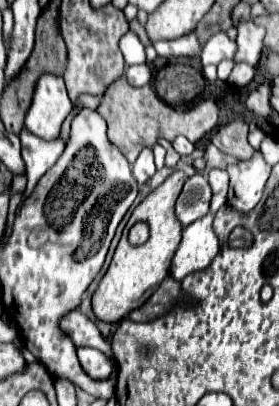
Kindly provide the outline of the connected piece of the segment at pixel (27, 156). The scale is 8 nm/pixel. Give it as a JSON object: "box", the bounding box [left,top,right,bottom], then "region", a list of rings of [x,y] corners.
{"box":[19,129,65,197],"region":[[[23,129],[19,133],[19,137],[21,137],[23,161],[25,161],[25,169],[27,169],[27,189],[25,189],[25,197],[27,197],[27,195],[31,195],[39,177],[57,163],[57,159],[61,157],[61,153],[65,149],[65,141],[61,135],[55,141],[43,141],[43,139],[27,133],[27,129]]]}

